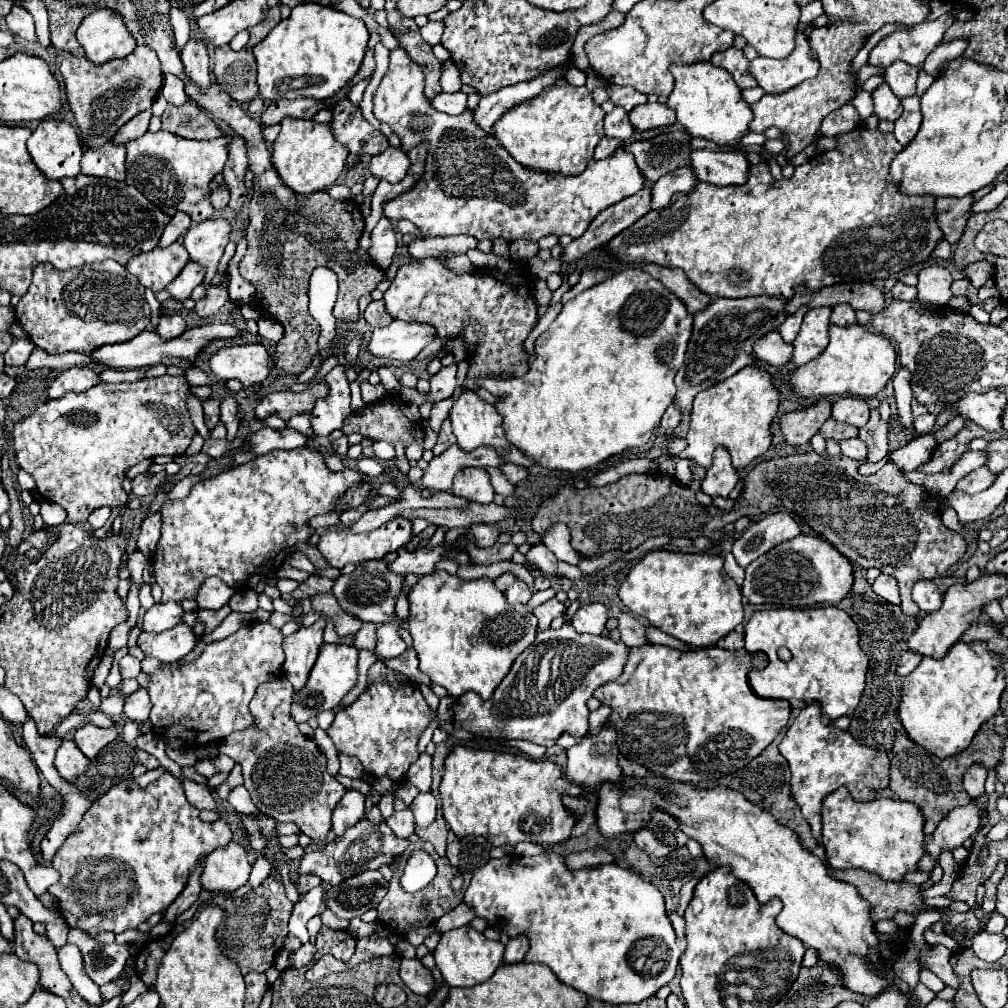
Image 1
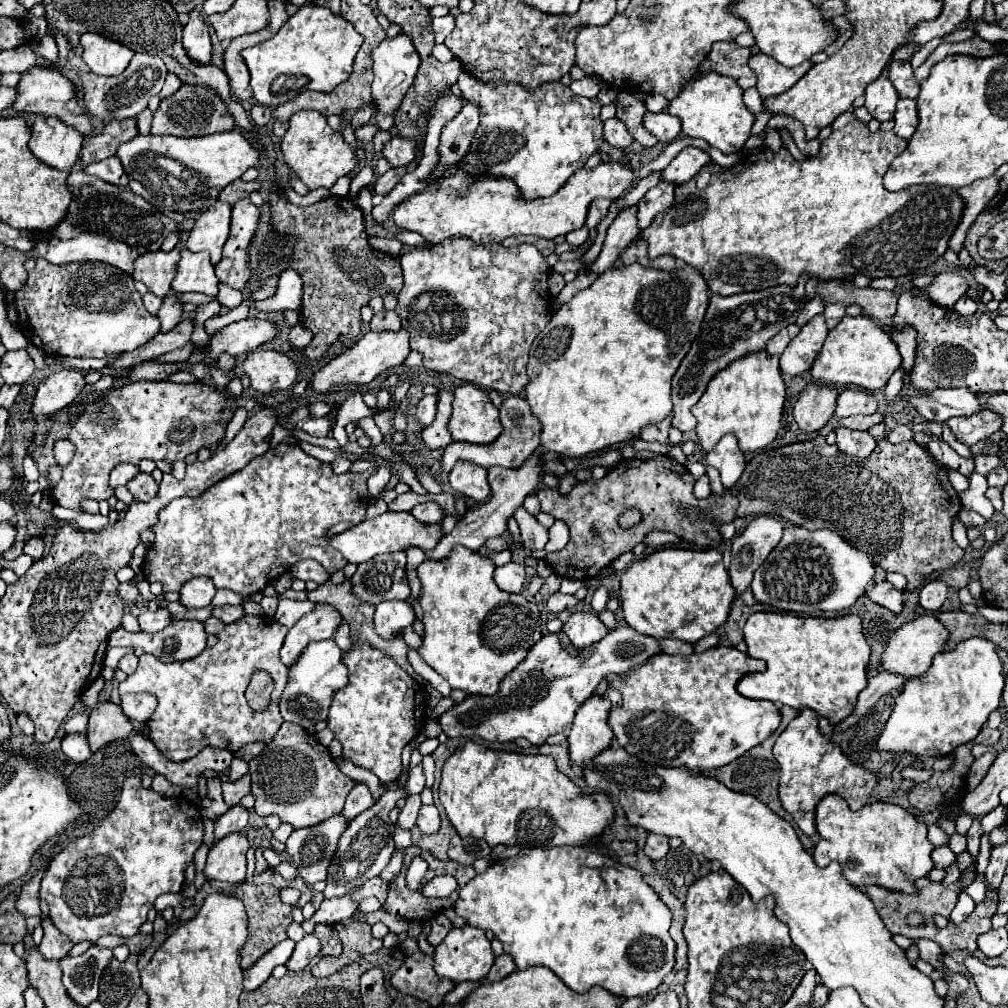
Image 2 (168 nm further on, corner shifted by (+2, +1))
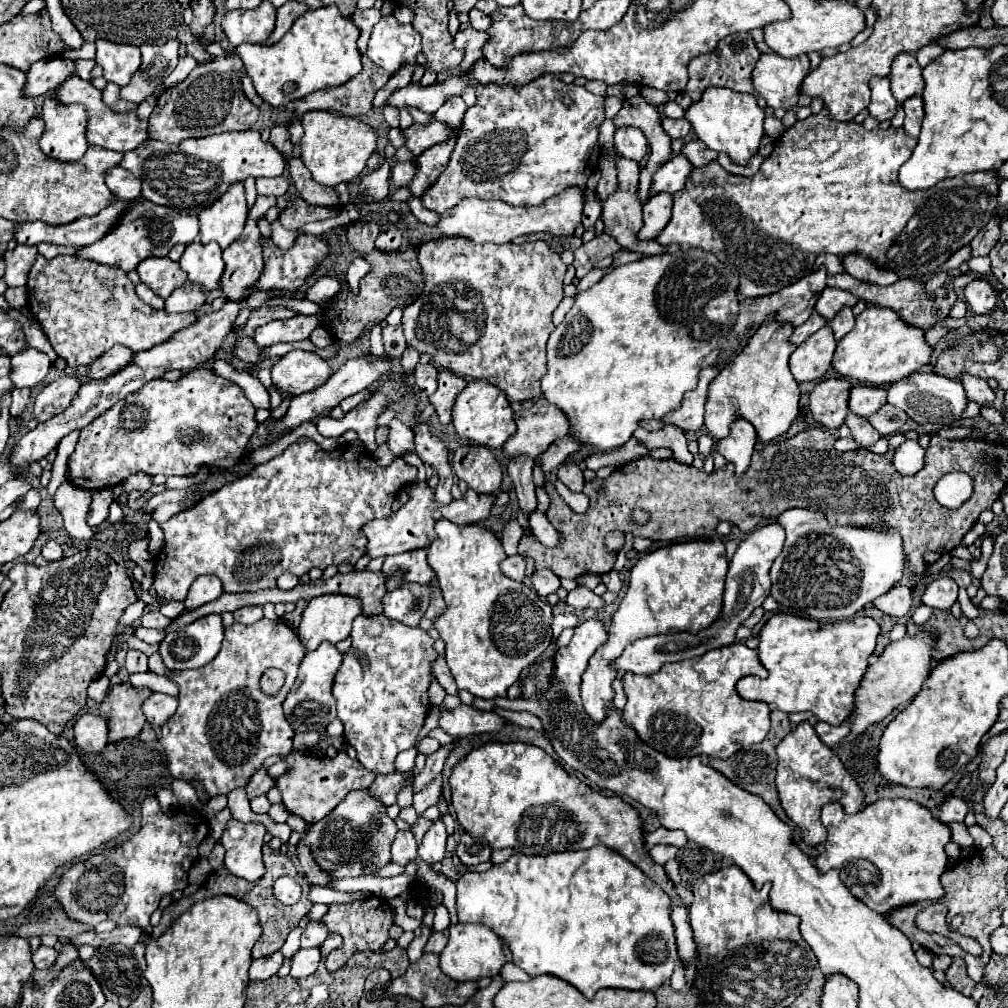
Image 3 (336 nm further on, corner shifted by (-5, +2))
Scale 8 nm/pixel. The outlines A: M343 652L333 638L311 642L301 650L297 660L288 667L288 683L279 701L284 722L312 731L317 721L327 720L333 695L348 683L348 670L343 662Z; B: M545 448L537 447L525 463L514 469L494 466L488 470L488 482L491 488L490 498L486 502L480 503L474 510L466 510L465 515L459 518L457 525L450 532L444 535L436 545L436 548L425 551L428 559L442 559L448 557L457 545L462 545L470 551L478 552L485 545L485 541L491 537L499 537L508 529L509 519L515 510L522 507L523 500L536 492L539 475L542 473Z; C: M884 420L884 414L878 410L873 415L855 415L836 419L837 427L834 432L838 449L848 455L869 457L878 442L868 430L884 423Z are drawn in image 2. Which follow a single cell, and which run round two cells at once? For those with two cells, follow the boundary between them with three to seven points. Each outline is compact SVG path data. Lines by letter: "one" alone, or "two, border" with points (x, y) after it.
A: one
B: one
C: two, border (837, 426), (843, 425), (852, 429), (867, 431)

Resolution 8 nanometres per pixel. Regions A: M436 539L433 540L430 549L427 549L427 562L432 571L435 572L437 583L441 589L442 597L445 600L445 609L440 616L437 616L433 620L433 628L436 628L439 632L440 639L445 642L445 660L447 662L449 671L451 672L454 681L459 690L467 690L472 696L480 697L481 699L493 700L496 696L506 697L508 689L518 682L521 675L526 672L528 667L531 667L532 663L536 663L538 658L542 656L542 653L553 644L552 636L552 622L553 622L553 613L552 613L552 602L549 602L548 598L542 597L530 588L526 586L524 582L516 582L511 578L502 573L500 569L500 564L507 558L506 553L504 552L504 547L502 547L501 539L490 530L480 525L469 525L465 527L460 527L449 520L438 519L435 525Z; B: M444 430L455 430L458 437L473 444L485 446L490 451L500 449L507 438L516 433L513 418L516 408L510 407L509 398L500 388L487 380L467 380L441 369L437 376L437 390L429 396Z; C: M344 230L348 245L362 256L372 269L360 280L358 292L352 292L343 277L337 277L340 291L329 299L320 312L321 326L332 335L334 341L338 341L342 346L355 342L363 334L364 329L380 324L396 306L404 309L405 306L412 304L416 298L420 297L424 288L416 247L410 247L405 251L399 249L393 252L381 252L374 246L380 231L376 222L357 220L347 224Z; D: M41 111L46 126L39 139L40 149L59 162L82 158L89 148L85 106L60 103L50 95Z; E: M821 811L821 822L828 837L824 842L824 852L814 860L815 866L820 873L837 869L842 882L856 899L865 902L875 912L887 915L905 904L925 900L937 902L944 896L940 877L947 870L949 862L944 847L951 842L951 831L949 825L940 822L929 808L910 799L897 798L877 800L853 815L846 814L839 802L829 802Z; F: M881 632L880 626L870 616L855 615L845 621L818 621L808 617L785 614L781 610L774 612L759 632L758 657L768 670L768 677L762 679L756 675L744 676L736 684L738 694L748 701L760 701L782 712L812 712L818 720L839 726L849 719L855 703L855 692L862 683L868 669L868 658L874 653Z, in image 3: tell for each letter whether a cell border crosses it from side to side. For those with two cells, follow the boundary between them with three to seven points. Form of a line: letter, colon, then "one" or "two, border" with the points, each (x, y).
A: one
B: two, border (468, 380), (455, 397), (451, 407), (452, 427)
C: one
D: one
E: one
F: one

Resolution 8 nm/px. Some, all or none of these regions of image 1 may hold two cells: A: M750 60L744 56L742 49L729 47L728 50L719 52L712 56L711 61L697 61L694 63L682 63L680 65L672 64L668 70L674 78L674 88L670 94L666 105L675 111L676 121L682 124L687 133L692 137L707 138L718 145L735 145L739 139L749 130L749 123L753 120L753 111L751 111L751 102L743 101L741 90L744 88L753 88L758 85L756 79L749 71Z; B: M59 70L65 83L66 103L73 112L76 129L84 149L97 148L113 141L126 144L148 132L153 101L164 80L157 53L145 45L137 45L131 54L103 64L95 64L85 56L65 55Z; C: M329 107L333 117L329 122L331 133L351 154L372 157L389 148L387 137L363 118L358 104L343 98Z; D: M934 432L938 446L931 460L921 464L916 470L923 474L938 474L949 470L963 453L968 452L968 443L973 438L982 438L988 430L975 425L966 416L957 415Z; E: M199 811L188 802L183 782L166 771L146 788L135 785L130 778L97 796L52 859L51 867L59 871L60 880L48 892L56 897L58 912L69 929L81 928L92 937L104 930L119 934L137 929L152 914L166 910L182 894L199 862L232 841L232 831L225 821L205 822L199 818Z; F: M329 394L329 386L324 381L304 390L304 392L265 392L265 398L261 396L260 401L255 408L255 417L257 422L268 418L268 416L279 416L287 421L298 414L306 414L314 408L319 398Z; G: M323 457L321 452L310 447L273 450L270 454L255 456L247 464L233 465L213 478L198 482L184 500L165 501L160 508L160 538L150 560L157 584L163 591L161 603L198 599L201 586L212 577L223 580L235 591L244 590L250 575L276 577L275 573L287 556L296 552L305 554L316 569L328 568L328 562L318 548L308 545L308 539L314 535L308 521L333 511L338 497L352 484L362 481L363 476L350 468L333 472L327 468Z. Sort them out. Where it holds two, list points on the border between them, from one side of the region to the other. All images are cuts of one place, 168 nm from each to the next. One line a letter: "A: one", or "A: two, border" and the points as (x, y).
A: two, border (710, 62), (722, 67), (741, 89)
B: two, border (149, 109), (143, 109), (133, 116), (114, 135), (112, 140)
C: one
D: two, border (969, 420), (966, 426), (952, 437), (938, 443)
E: one
F: one
G: one

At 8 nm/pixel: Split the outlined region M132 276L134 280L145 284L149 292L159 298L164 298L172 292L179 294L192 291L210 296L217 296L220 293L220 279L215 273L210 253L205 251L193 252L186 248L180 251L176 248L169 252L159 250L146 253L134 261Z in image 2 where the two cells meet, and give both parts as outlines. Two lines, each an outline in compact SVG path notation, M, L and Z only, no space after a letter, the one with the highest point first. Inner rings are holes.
M180 249L146 253L134 261L133 279L141 281L149 292L164 298L172 293L171 282L177 273Z
M181 249L176 269L177 273L171 282L172 292L179 294L192 291L210 296L220 293L220 279L215 273L209 252Z

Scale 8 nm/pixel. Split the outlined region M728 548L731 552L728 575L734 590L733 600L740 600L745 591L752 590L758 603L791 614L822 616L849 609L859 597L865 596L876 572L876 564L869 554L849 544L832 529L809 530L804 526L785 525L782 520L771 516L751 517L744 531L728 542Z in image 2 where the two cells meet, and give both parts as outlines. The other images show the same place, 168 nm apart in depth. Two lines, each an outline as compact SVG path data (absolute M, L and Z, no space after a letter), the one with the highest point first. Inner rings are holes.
M771 516L751 517L751 519L747 521L744 531L728 542L728 548L731 552L731 565L729 565L728 575L730 585L734 590L733 600L740 600L742 594L750 590L755 570L763 564L773 548L777 547L777 544L779 544L779 541L782 539L784 528L785 523L778 518Z
M785 525L781 541L774 547L767 559L753 576L750 590L758 603L776 607L781 612L822 616L852 607L859 597L865 596L867 586L874 581L876 564L864 550L857 549L832 529L809 530L804 526Z

